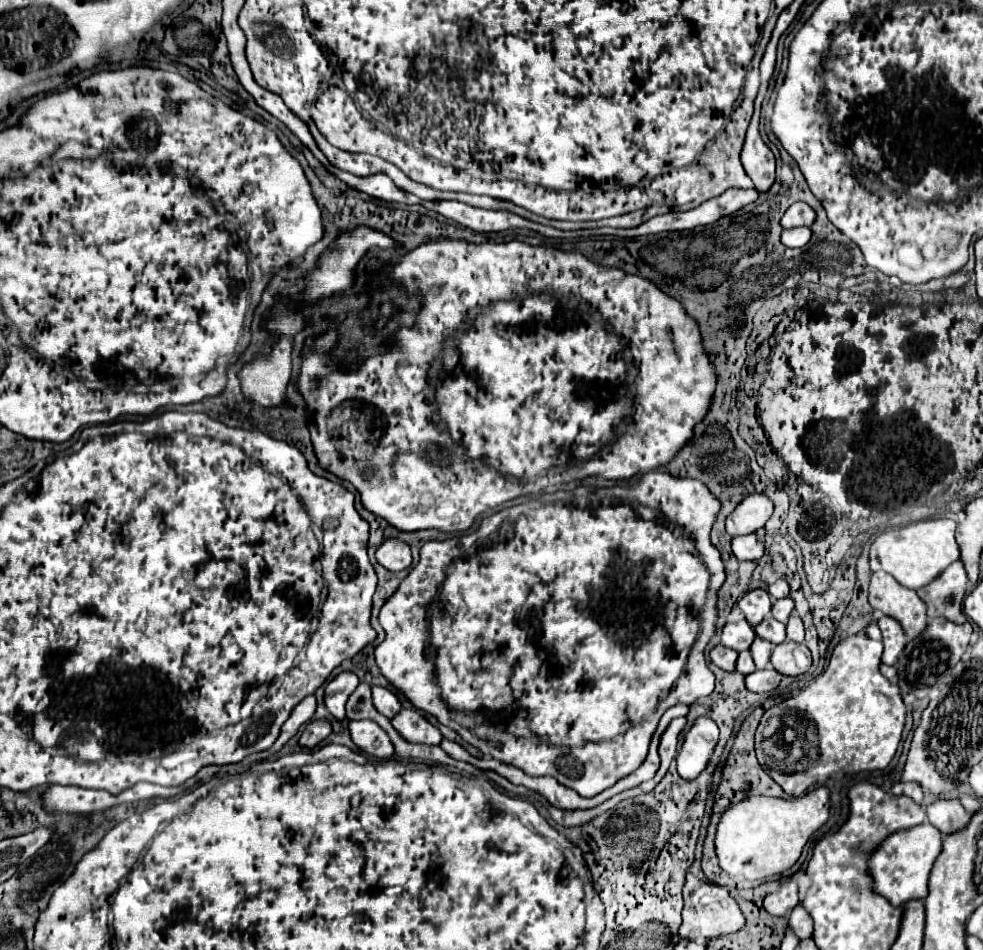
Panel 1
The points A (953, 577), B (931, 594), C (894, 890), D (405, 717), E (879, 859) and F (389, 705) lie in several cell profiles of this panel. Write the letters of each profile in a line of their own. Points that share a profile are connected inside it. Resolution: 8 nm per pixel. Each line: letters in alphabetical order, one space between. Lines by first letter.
A B
C E
D
F

